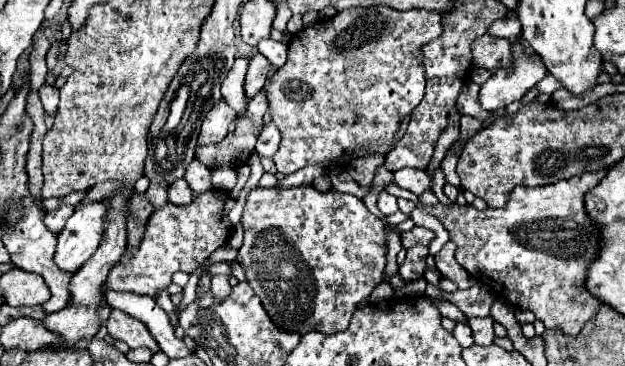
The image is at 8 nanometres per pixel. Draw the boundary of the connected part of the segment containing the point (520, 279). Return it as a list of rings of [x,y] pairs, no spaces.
[[[605,170],[587,174],[587,176],[575,176],[571,180],[561,180],[561,182],[539,186],[539,188],[515,186],[511,194],[507,196],[507,204],[503,208],[485,208],[481,212],[473,208],[471,204],[459,206],[457,202],[453,202],[449,206],[443,206],[437,202],[435,206],[425,206],[419,200],[419,196],[407,196],[407,200],[413,200],[419,210],[429,212],[431,216],[443,222],[451,242],[455,242],[457,246],[455,260],[479,284],[489,286],[491,292],[505,304],[531,310],[537,316],[537,320],[545,324],[545,328],[561,328],[565,334],[575,336],[601,304],[599,300],[589,296],[589,292],[585,292],[585,274],[587,274],[587,266],[597,256],[599,236],[597,236],[597,228],[585,216],[583,196],[603,176],[605,176]]]

